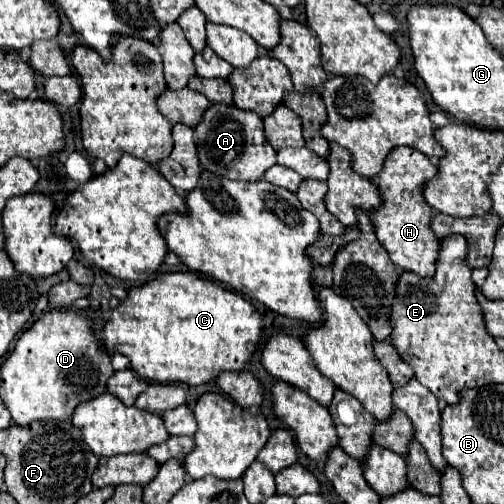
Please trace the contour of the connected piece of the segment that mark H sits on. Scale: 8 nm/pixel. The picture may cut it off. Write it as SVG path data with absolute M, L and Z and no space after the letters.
M396 147L388 153L388 159L384 161L380 173L372 177L382 197L380 207L368 211L374 233L398 269L412 271L420 277L432 277L436 269L434 263L438 259L438 237L432 233L428 221L432 219L432 209L422 197L424 183L430 181L434 175L436 165L420 151L410 147Z

